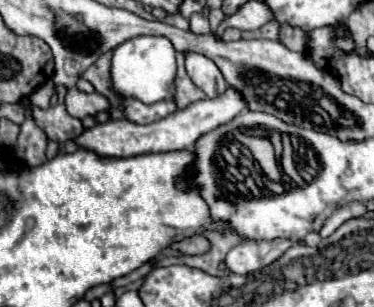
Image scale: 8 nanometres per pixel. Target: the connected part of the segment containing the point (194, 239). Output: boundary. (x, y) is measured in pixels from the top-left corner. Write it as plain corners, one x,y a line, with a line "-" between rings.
192,235
192,237
186,237
182,241
170,243
170,249
182,251
186,255
200,255
200,253
208,251
208,239
204,235

